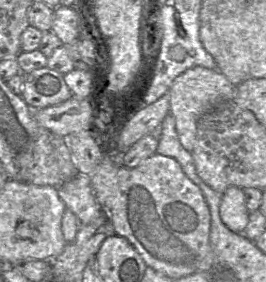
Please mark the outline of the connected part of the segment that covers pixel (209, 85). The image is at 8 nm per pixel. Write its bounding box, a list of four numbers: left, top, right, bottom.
[168,66,236,153]

